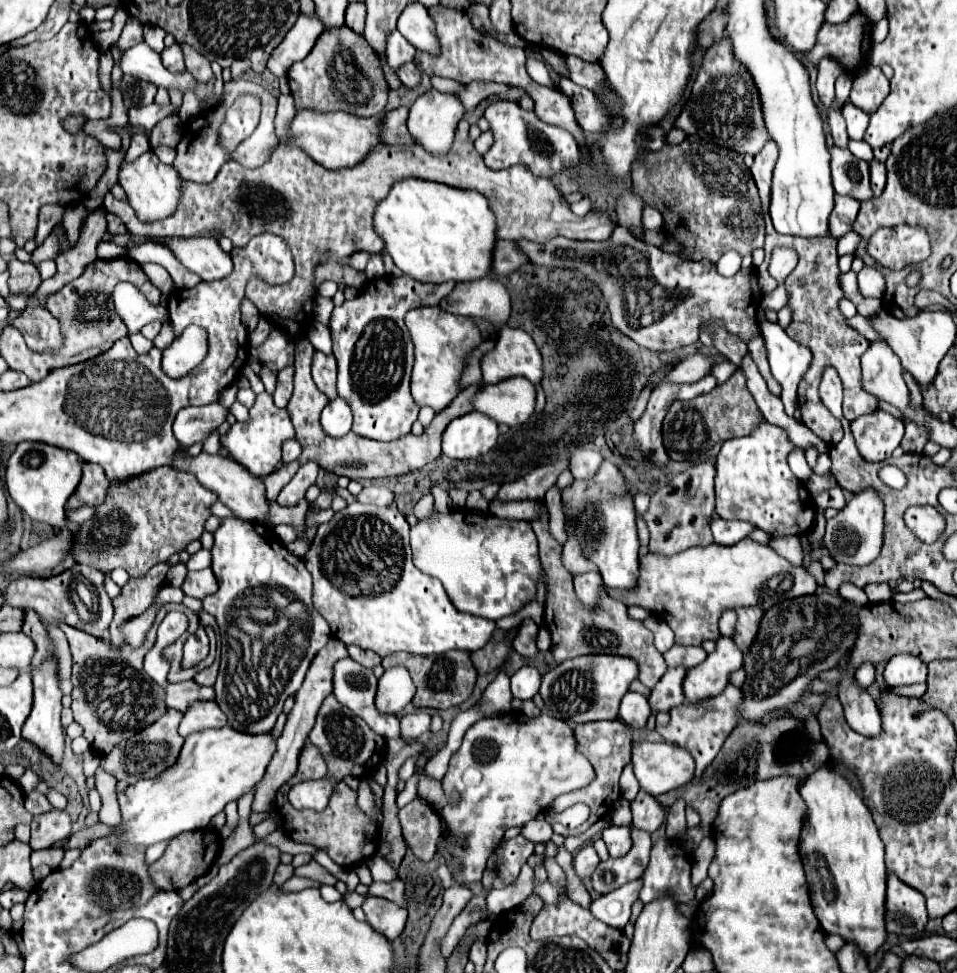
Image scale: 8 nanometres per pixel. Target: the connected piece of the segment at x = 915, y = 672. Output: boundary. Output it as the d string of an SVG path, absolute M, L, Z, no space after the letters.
M897 654L887 662L883 678L891 688L925 682L927 666L921 662L921 658L913 658L913 654Z

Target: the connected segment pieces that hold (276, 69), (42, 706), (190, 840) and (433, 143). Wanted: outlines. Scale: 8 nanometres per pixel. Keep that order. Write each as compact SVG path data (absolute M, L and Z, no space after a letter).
M299 16L299 20L295 22L295 26L287 32L287 36L283 38L283 42L273 50L267 68L277 76L287 76L287 70L293 62L303 60L311 48L315 46L317 36L323 32L321 28L321 20L317 16L309 18L309 16Z
M53 654L49 656L49 660L35 668L31 672L33 676L33 710L31 710L31 716L27 718L25 726L23 726L23 740L27 742L33 742L33 746L37 746L45 756L49 756L49 760L59 766L61 760L63 760L63 752L65 752L65 732L63 732L63 726L59 722L59 716L61 716L61 690L59 690L59 678L57 678L57 664L55 664L55 658Z
M205 828L199 832L185 832L169 842L165 854L149 866L149 874L159 890L179 890L195 882L199 876L203 876L215 862L217 854L219 854L219 836L213 830Z
M435 88L421 94L409 110L409 132L417 144L433 154L445 154L455 138L457 122L465 108L455 94L443 94Z

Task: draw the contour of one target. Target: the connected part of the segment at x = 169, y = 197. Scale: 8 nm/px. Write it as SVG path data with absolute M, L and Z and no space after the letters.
M153 152L141 154L133 164L121 164L119 184L123 186L127 200L141 222L157 222L169 218L181 200L181 176L173 166L163 164Z

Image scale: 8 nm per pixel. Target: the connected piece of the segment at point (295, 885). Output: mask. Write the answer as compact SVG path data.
M291 876L283 886L281 886L281 890L283 892L297 892L297 890L303 890L303 888L307 888L307 886L319 886L319 882L313 882L313 880L309 880L309 878L297 878L297 876Z

